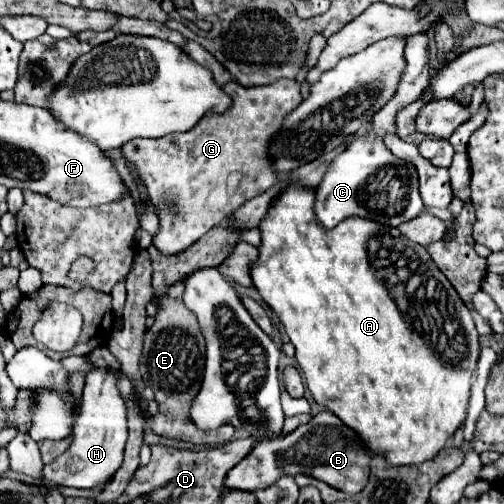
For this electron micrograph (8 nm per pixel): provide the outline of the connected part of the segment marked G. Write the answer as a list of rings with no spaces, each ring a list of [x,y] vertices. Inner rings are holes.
[[[279,80],[271,86],[259,86],[259,88],[241,88],[235,82],[227,82],[223,90],[231,96],[233,106],[217,116],[205,116],[191,132],[181,134],[169,134],[163,138],[135,138],[127,144],[123,144],[123,156],[129,164],[135,166],[139,178],[143,180],[149,198],[153,206],[159,212],[159,234],[153,238],[153,244],[163,254],[179,254],[191,244],[195,244],[205,232],[209,232],[213,226],[223,222],[235,208],[243,206],[247,200],[263,194],[279,176],[271,168],[271,160],[267,156],[269,140],[279,132],[283,118],[303,100],[301,86],[297,80]],[[165,198],[171,198],[179,202],[179,212],[167,212]]]

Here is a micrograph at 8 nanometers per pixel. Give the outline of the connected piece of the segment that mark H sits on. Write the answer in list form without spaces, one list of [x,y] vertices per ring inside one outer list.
[[[97,368],[85,378],[83,402],[79,408],[79,416],[73,428],[69,450],[55,458],[51,464],[43,468],[43,474],[49,482],[89,490],[101,484],[107,484],[111,476],[121,468],[123,448],[127,440],[127,410],[125,400],[117,390],[117,378],[109,368]]]

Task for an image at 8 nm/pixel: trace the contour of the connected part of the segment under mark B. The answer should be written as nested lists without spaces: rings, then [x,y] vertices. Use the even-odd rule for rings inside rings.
[[[311,424],[299,426],[295,432],[285,438],[261,440],[249,456],[245,456],[225,478],[225,490],[245,490],[255,492],[259,488],[269,488],[279,476],[307,474],[325,484],[345,492],[357,494],[365,488],[369,478],[369,460],[373,456],[359,444],[359,438],[353,430],[341,428],[311,428]]]

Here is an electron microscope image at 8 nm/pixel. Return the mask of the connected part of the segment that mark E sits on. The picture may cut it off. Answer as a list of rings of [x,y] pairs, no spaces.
[[[181,282],[173,284],[169,288],[169,294],[165,294],[159,304],[159,312],[155,316],[155,324],[147,330],[145,346],[143,346],[143,360],[139,362],[139,372],[155,392],[155,400],[159,404],[159,412],[151,416],[145,422],[145,432],[151,430],[159,436],[183,440],[191,444],[207,444],[207,442],[229,442],[233,438],[235,428],[225,426],[225,430],[199,430],[189,420],[189,408],[193,398],[199,392],[201,378],[203,378],[203,366],[205,366],[205,340],[201,336],[199,324],[195,314],[187,310],[187,306],[181,300],[183,286]]]

